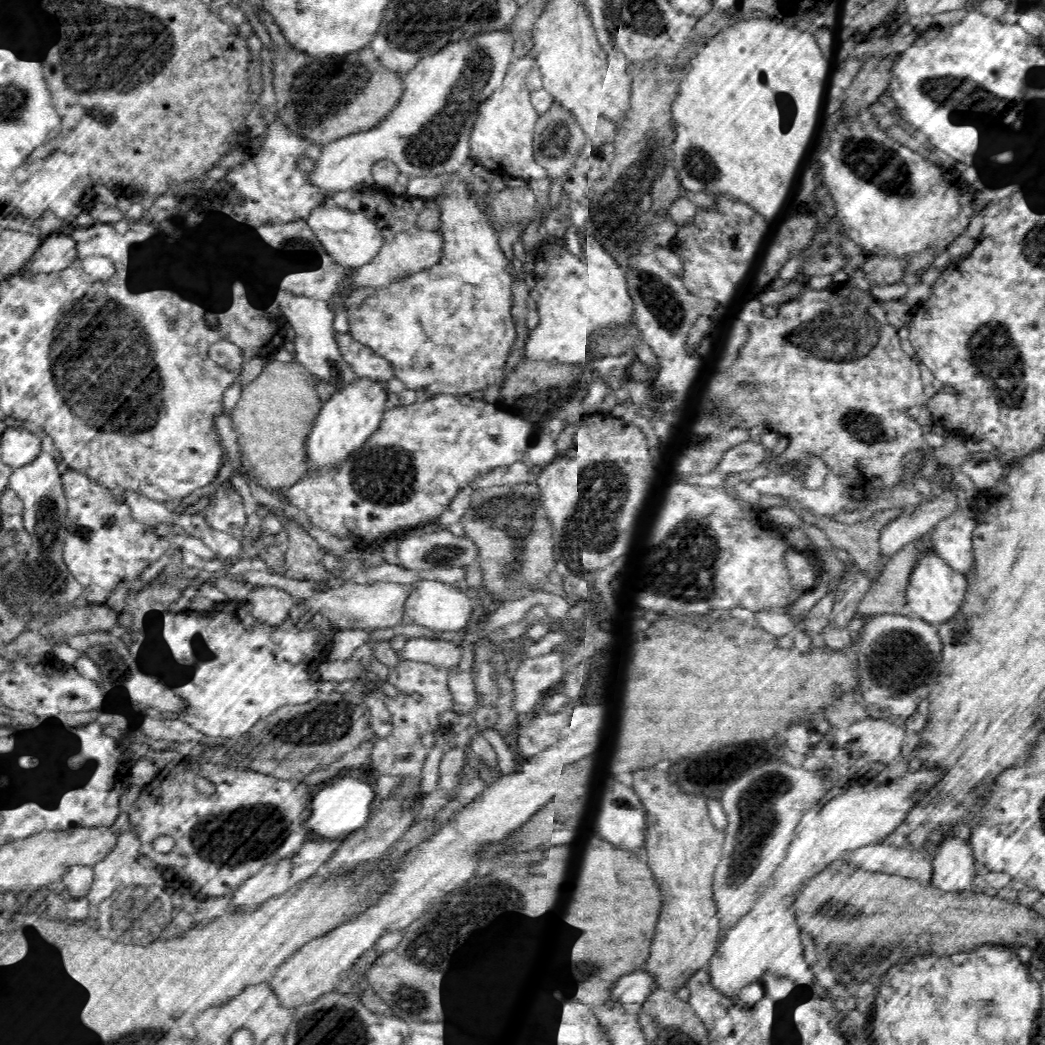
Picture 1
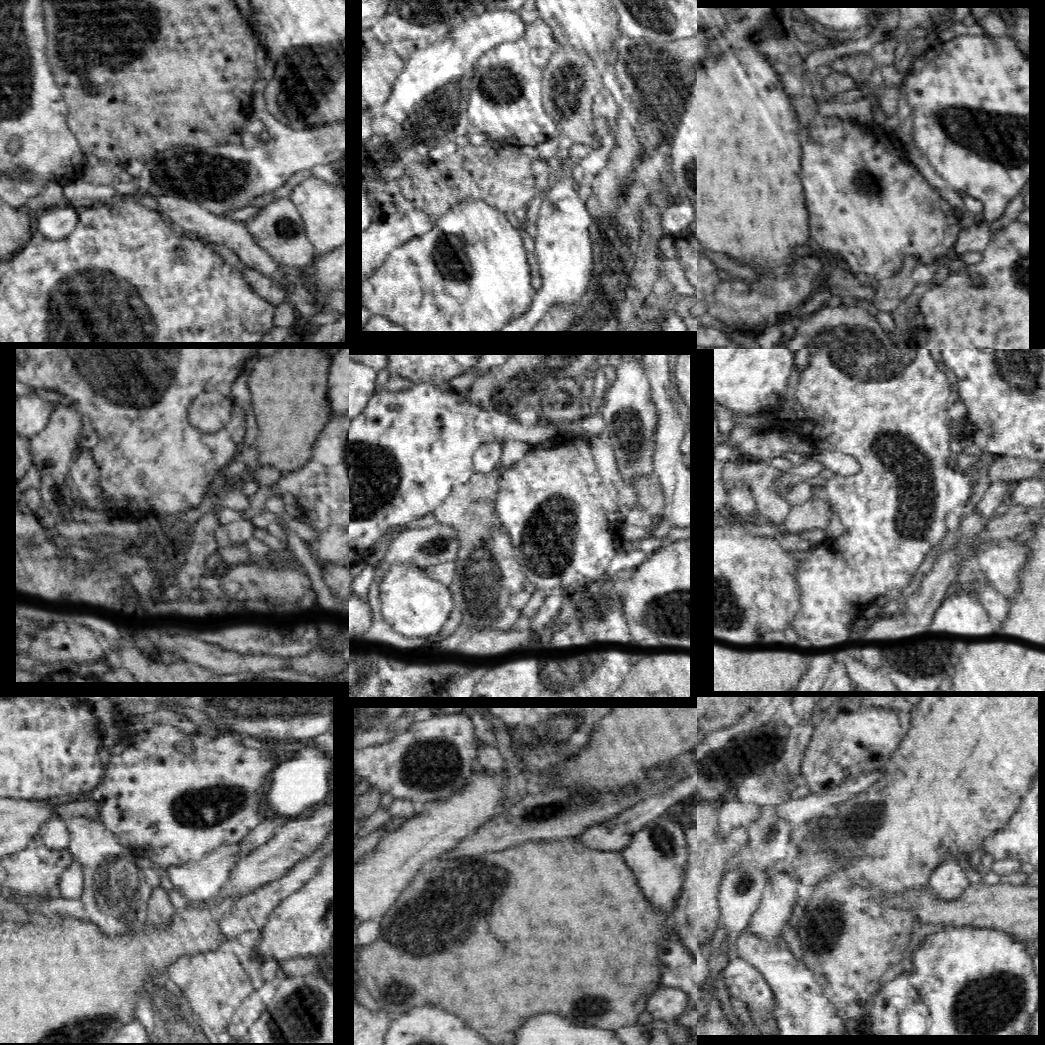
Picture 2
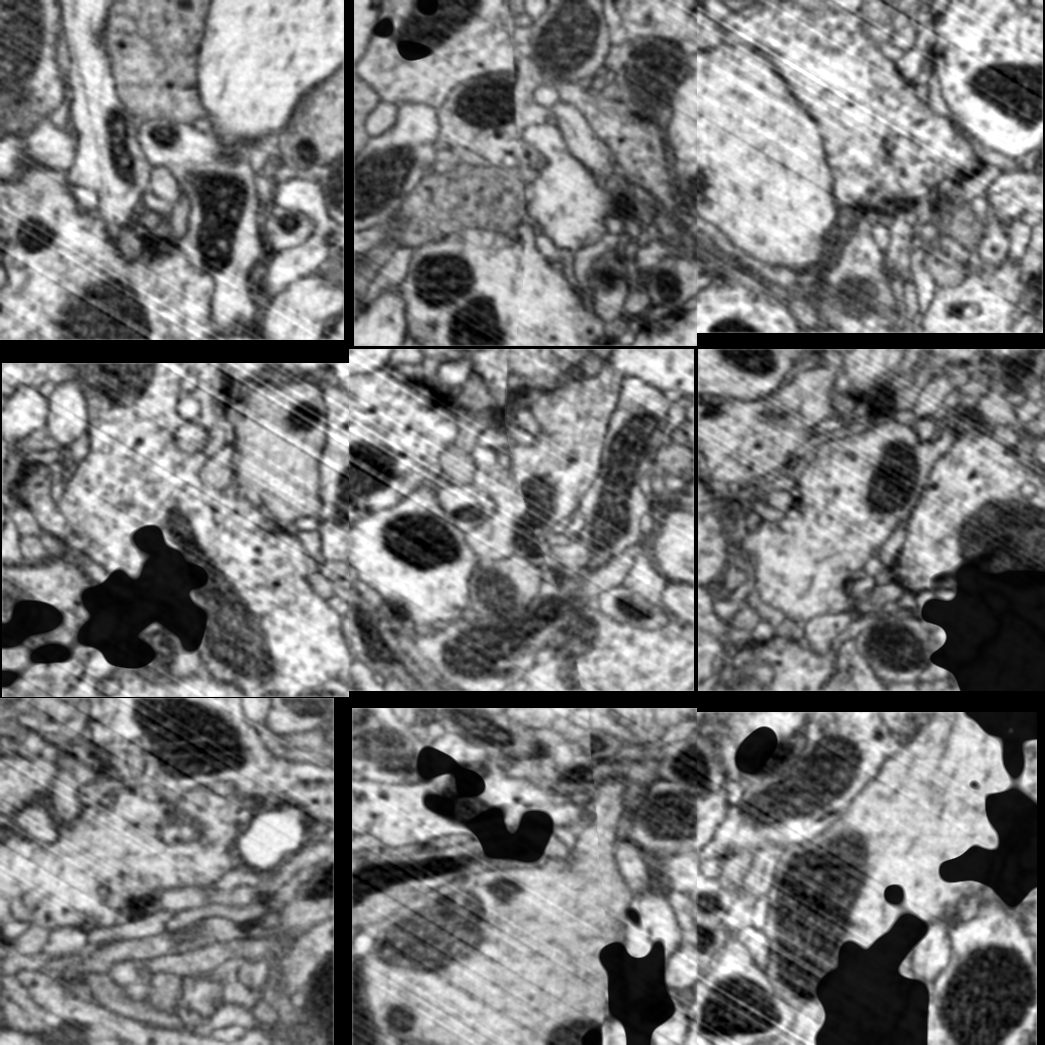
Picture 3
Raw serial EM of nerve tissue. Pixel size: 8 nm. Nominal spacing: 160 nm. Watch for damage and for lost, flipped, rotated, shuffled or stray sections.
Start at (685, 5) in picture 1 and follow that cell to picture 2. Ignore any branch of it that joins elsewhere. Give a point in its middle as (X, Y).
(699, 14)

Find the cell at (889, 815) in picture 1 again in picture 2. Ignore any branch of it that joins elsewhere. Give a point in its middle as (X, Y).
(773, 915)

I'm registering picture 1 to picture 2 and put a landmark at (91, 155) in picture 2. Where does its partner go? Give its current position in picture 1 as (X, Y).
(97, 173)

